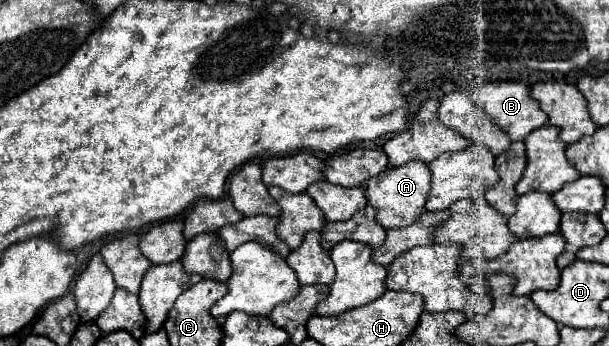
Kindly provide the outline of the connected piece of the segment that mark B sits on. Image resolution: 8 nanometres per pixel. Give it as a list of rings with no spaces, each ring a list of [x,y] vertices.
[[[502,81],[502,83],[486,83],[476,89],[476,101],[486,109],[486,113],[508,131],[514,141],[526,139],[534,129],[540,129],[548,123],[548,115],[540,109],[536,99],[532,101],[530,87],[524,81]]]

